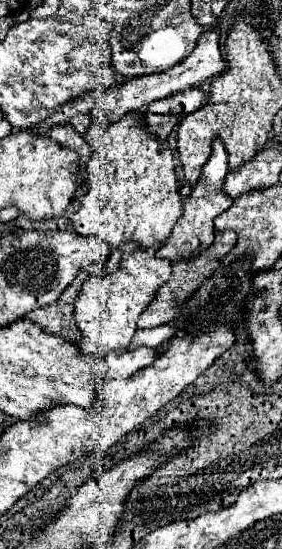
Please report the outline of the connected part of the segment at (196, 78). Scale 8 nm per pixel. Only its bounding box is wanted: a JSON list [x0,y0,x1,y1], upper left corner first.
[34,29,224,135]

